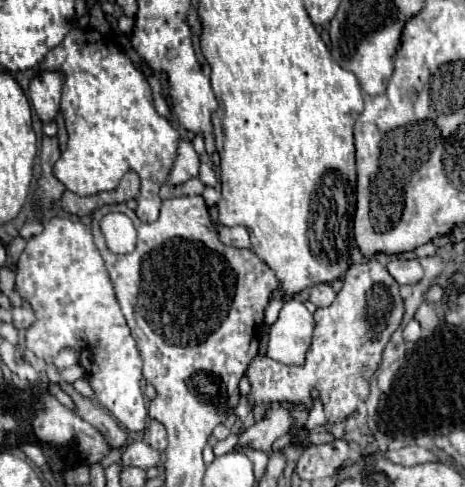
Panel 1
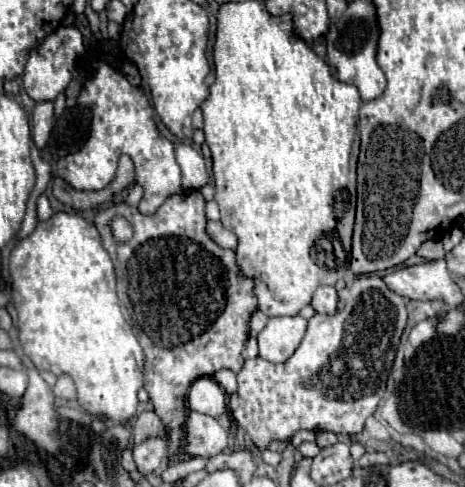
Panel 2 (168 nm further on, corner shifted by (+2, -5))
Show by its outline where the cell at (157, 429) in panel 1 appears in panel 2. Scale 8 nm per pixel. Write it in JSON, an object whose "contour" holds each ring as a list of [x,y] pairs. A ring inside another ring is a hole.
{"contour":[[[142,412],[136,418],[134,424],[134,444],[140,444],[148,438],[154,438],[156,434],[164,434],[164,426],[160,418],[154,412]]]}

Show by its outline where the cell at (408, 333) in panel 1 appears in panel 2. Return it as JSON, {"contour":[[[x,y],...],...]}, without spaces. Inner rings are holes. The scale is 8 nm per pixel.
{"contour":[[[428,318],[428,320],[424,320],[424,322],[420,322],[420,324],[416,324],[416,326],[412,328],[412,332],[410,332],[410,344],[418,348],[420,344],[428,342],[428,340],[430,340],[430,338],[434,338],[434,336],[436,336],[434,320],[432,320],[432,318]]]}

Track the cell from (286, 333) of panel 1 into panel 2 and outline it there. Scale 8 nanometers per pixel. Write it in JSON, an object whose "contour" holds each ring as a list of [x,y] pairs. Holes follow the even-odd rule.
{"contour":[[[276,316],[270,318],[266,328],[258,334],[260,356],[268,362],[286,362],[300,346],[306,332],[306,320],[296,316]]]}

